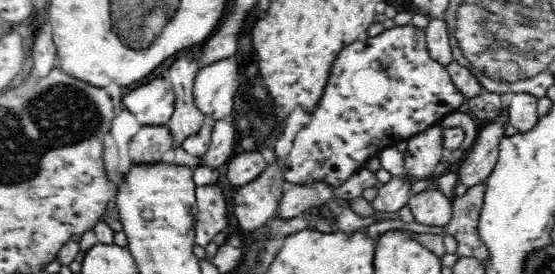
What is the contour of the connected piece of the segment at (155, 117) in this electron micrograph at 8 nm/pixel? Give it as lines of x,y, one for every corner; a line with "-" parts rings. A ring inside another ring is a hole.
159,75
123,97
125,106
142,126
167,125
175,110
175,100
175,87
166,75

